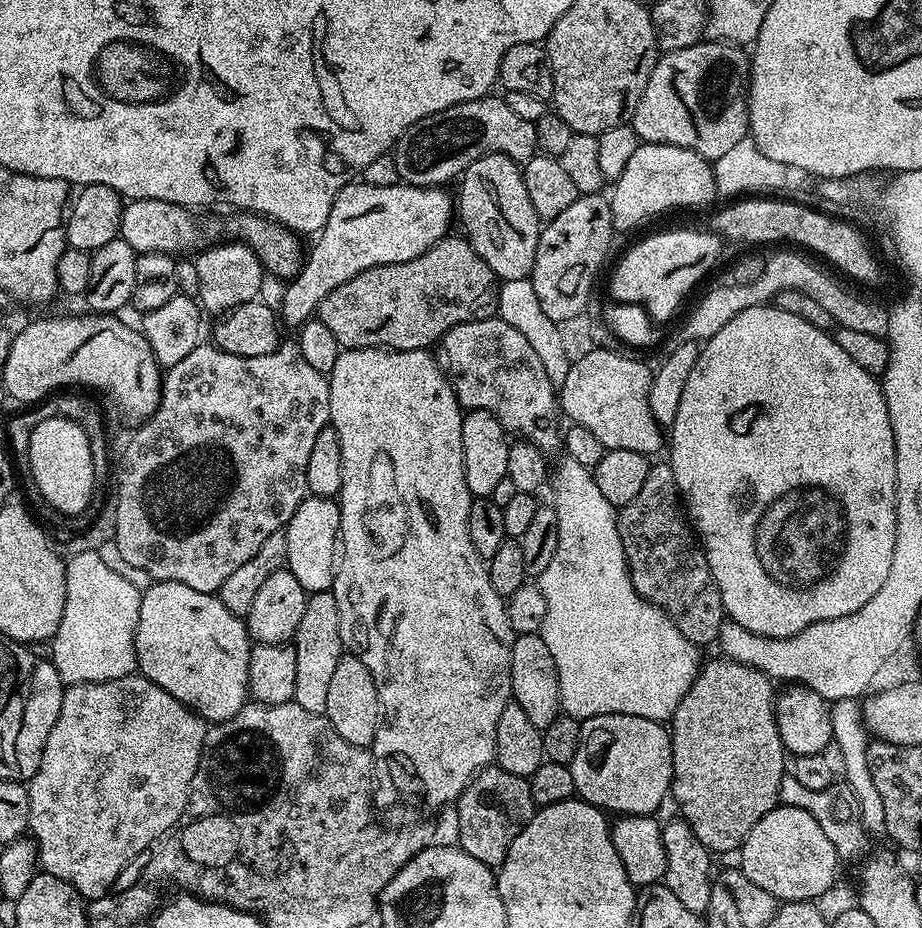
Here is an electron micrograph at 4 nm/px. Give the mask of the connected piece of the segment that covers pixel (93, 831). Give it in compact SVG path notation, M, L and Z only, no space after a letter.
M139 674L123 676L110 682L73 684L65 687L62 710L58 710L58 722L54 722L54 730L50 730L50 738L46 738L46 750L42 750L38 770L26 784L30 798L28 826L31 839L36 841L39 867L45 872L54 874L54 878L62 878L62 882L70 882L70 886L74 886L74 890L78 890L81 896L89 901L109 895L113 891L112 883L127 870L128 863L135 856L142 855L141 857L143 857L157 841L167 836L179 825L184 810L188 806L192 779L198 770L205 731L205 721L197 716L192 709L187 708L182 702L178 702L178 698L166 694L166 690L162 690L162 686L150 682L145 676Z

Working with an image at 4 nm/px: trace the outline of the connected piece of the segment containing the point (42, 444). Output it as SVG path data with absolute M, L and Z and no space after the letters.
M46 418L40 420L38 426L34 426L34 434L30 434L30 470L32 471L31 483L35 484L36 491L39 499L44 499L50 507L53 508L53 513L61 516L74 516L77 517L81 514L87 513L89 510L88 503L92 500L92 491L96 488L96 460L94 457L94 449L90 446L90 442L86 438L86 430L82 430L82 426L78 426L73 420L67 420L66 418Z

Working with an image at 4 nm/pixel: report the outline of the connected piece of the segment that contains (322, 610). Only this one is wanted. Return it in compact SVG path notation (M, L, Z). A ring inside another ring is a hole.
M331 590L314 592L309 595L306 610L302 614L302 622L298 622L298 630L294 637L296 650L296 677L294 678L294 694L292 700L302 706L302 710L310 710L323 714L326 710L330 678L338 667L341 656L346 649L340 637L338 622L338 602L334 602Z

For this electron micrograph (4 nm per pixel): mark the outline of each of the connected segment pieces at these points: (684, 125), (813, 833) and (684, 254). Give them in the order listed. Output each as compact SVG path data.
M709 39L694 46L686 46L682 50L663 53L657 59L654 70L650 74L650 82L646 82L646 90L642 90L642 98L634 110L631 118L632 129L636 132L641 142L646 144L669 144L670 146L682 146L694 150L704 160L715 162L722 158L722 154L729 153L738 142L742 142L750 136L748 130L748 79L752 77L752 61L749 53L743 47L727 43L723 40Z
M780 804L763 816L745 838L738 850L739 856L739 871L778 902L819 901L819 896L826 895L836 880L838 857L835 846L806 810L794 806Z
M680 228L677 232L656 232L640 240L612 272L613 301L640 304L656 322L668 320L680 308L688 291L711 270L720 256L721 237L715 231L695 232Z

